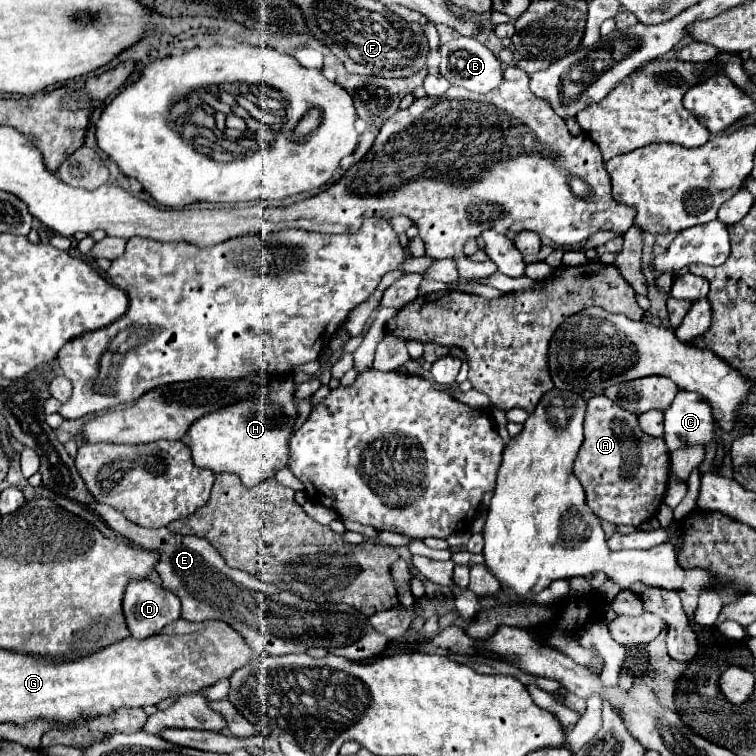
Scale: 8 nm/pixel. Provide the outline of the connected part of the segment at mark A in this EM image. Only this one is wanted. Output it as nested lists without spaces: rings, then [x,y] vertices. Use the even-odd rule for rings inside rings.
[[[603,394],[589,400],[585,416],[585,442],[575,460],[575,476],[585,488],[587,506],[599,520],[639,526],[641,522],[653,518],[663,504],[669,470],[669,448],[665,440],[645,434],[639,428],[639,416],[619,408]]]

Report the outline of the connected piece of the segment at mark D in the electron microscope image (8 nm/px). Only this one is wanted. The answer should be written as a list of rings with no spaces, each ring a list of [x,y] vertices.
[[[131,580],[123,596],[123,614],[133,638],[143,640],[181,616],[179,598],[151,580]]]

